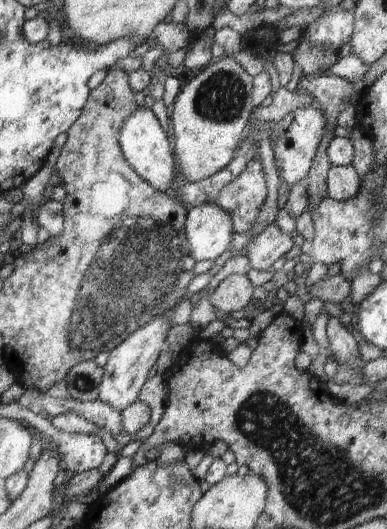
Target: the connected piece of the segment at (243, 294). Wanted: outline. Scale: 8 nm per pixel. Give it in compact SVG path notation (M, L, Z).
M232 274L222 280L208 298L216 311L230 314L248 308L254 290L246 275Z

